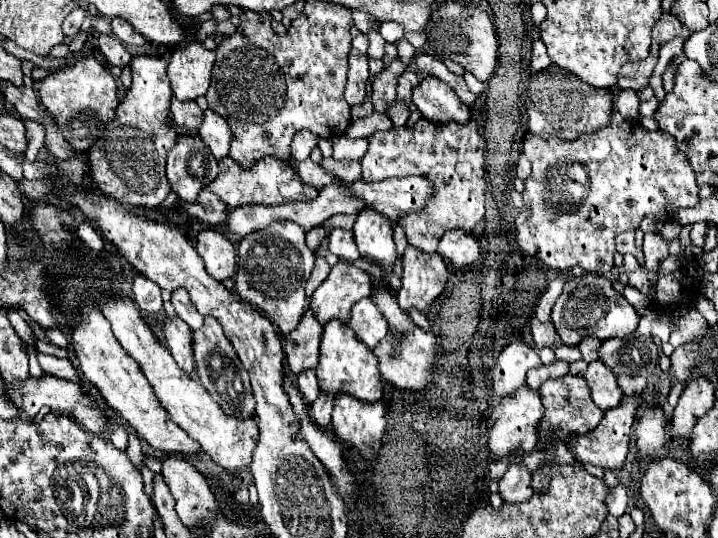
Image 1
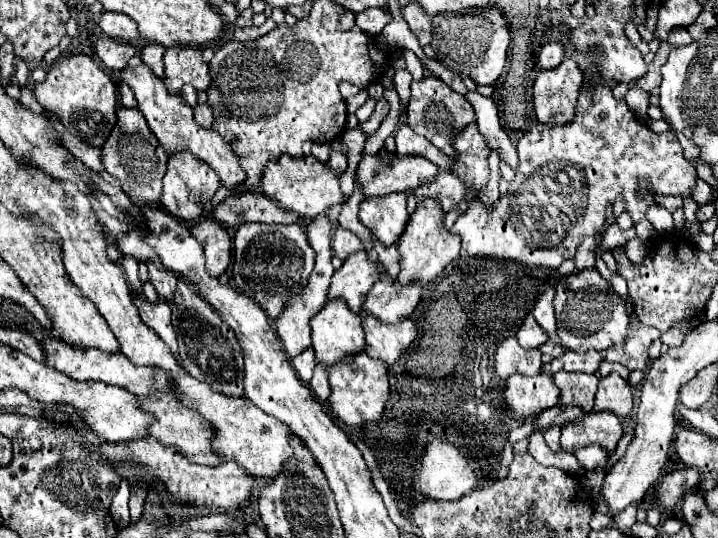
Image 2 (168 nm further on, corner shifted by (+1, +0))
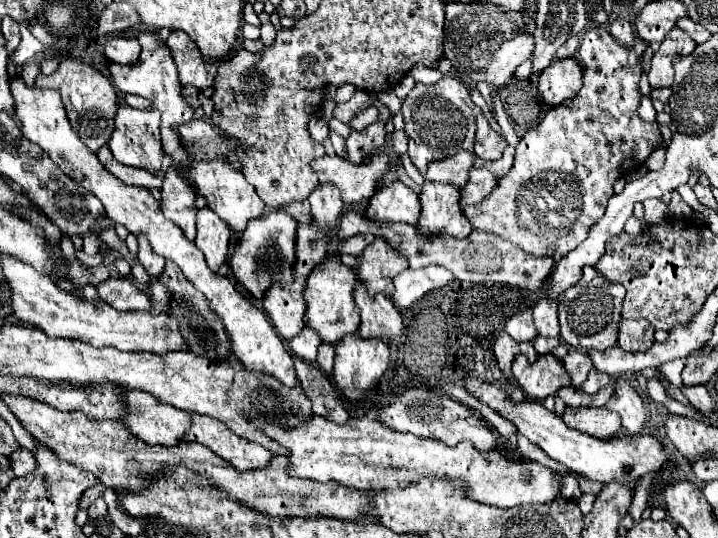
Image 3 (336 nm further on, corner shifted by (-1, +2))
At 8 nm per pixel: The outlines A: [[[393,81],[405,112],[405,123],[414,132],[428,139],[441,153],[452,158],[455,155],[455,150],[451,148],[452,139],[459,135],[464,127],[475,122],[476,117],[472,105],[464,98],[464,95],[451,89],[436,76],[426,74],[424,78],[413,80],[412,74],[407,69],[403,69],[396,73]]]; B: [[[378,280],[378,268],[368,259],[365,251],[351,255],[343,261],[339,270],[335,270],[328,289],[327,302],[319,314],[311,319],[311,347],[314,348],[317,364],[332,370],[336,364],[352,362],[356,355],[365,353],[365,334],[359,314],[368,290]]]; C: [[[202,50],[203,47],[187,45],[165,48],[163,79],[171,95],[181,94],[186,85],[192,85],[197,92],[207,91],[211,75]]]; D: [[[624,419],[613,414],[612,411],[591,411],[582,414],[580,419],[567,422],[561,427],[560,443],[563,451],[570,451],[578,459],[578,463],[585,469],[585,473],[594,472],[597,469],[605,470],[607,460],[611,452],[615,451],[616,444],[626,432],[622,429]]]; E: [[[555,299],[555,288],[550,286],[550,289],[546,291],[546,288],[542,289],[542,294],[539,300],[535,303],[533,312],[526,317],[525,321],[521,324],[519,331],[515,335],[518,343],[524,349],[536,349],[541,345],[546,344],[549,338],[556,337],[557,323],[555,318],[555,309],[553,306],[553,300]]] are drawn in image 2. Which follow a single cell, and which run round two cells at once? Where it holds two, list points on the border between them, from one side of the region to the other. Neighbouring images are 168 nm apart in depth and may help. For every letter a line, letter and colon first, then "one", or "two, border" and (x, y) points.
A: two, border (413, 80), (410, 83), (408, 102), (404, 107)
B: two, border (327, 301), (335, 298), (342, 299), (353, 312), (358, 314)
C: one
D: two, border (571, 452), (575, 447), (598, 443), (609, 453)
E: two, border (532, 313), (539, 326), (550, 337)

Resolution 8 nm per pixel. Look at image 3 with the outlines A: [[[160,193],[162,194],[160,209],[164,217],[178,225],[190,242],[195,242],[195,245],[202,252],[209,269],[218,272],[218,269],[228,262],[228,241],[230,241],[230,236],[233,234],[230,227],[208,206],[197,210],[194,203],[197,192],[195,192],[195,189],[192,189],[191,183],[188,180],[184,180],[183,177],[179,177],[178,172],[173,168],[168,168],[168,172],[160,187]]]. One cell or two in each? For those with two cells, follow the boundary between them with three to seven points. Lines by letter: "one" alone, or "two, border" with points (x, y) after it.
A: two, border (197, 210), (196, 226), (195, 241)

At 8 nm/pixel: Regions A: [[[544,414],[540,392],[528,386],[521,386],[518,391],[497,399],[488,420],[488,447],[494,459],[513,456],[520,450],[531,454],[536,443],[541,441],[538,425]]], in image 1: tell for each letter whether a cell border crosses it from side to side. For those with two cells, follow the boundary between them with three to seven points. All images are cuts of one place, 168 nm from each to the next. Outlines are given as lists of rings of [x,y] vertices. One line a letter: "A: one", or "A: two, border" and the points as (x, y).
A: one

